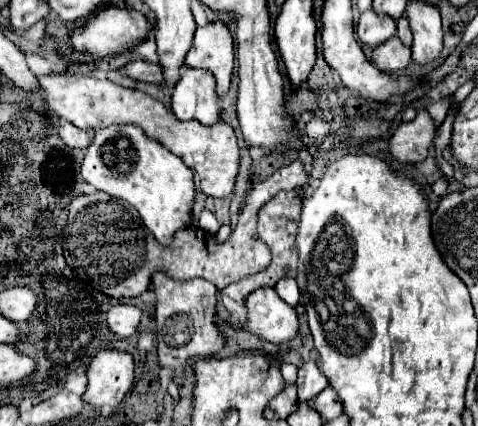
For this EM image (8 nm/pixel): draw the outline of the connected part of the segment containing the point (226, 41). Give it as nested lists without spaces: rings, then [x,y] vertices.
[[[219,20],[211,22],[203,28],[197,28],[193,46],[187,52],[185,64],[191,68],[211,72],[215,76],[217,96],[223,98],[229,90],[231,72],[233,72],[233,64],[235,64],[233,38],[229,34],[229,28]]]

